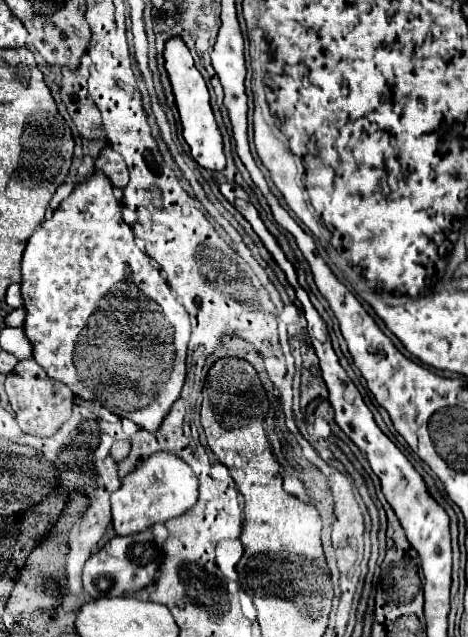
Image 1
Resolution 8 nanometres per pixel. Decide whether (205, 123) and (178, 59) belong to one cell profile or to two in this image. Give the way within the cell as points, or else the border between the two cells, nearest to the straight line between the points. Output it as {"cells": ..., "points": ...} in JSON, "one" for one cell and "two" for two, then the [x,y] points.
{"cells":"one","points":[[189,102]]}

